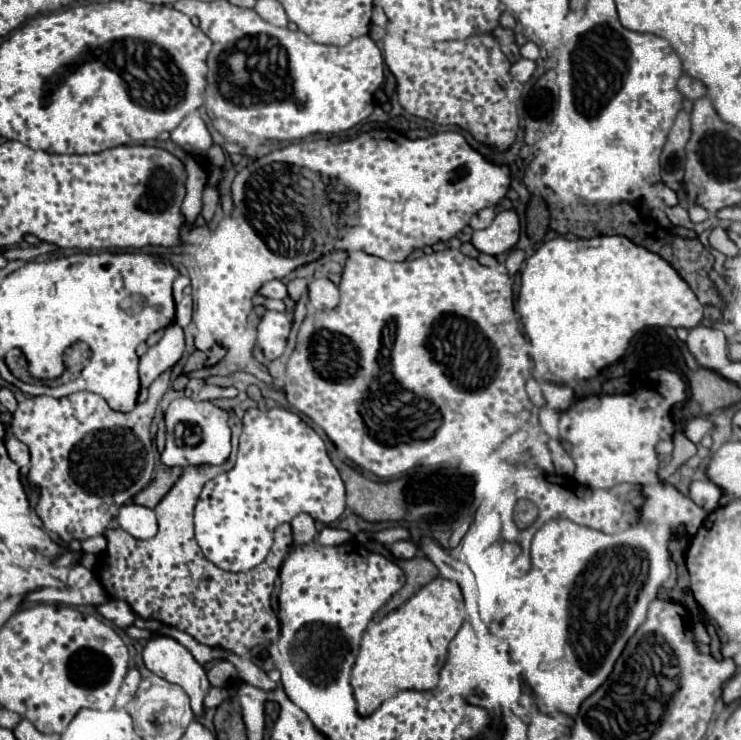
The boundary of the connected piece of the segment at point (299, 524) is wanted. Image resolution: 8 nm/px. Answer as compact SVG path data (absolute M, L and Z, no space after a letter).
M298 514L292 522L292 534L294 534L294 544L302 546L302 544L308 544L316 538L316 522L310 514Z

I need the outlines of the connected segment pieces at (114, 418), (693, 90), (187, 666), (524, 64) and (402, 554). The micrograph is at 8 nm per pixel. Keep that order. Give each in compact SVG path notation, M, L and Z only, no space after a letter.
M172 370L160 374L148 388L148 400L138 404L132 412L122 414L114 412L104 398L92 392L76 392L66 398L52 396L30 396L22 400L12 414L14 436L30 448L30 472L28 484L40 490L40 500L36 504L36 514L42 524L58 534L62 542L70 540L86 540L92 536L102 536L112 518L118 514L120 506L130 502L152 478L156 468L150 424L154 420L156 408L170 388Z
M684 74L680 80L678 80L678 90L682 92L684 98L688 100L698 100L702 96L706 96L706 86L694 78L690 78L688 74Z
M154 636L148 640L146 648L144 648L144 664L148 670L152 670L154 674L158 674L160 678L178 684L184 688L184 692L190 696L192 702L192 710L196 716L204 716L204 698L210 690L210 682L206 678L206 670L202 668L202 664L198 664L194 660L194 656L188 652L188 648L184 648L182 644L178 644L172 638L166 636Z
M518 60L516 64L512 64L512 68L510 68L510 72L512 72L512 76L518 80L518 82L528 82L530 80L530 76L534 74L534 70L536 70L536 62L532 62L532 60Z
M394 542L392 546L390 546L390 552L392 552L392 556L394 558L414 558L416 554L418 554L418 548L416 548L416 544L412 544L412 542Z

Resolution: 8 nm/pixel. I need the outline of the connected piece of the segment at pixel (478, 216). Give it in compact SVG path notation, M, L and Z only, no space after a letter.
M484 208L484 210L480 210L480 212L476 212L476 214L472 216L470 226L472 226L474 230L480 230L480 228L484 228L484 226L490 226L494 216L496 216L496 214L494 214L492 208Z

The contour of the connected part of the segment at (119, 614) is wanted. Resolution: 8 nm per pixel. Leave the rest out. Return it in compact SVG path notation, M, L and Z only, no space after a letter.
M108 600L108 602L104 602L104 606L98 606L96 610L100 616L114 622L118 628L128 628L136 620L136 614L132 614L130 606L120 600Z

